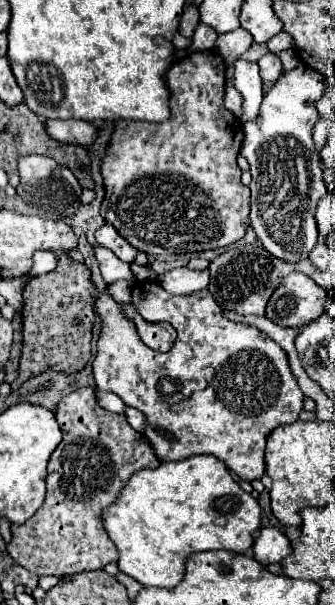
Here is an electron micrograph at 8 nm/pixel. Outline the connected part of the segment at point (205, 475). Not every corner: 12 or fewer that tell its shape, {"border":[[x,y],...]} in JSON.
{"border":[[214,455],[130,477],[104,525],[122,573],[176,587],[246,553],[258,501]]}

